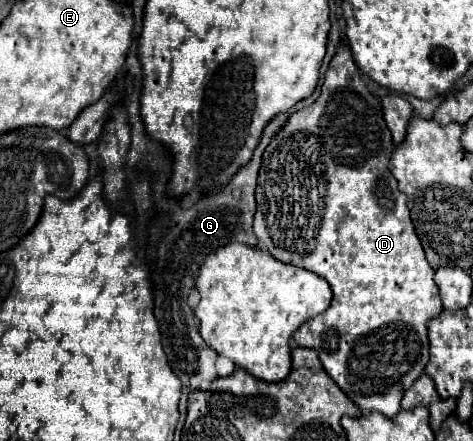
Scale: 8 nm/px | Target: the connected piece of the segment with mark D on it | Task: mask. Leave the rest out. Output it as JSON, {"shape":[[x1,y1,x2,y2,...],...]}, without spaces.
{"shape":[[341,42,325,74,319,98,311,106,291,114,289,122,265,148,255,190,257,212,253,218,253,232,259,246,285,264,319,274,333,290,329,308,305,322,293,334,293,340,303,348,317,350,325,372,361,410,377,410,389,418,401,412,403,394,425,372,429,362,427,320,439,316,443,310,439,288,433,280,435,270,425,260,409,216,407,198,399,192,397,180,389,170,393,148,381,102,361,78,347,42]]}

